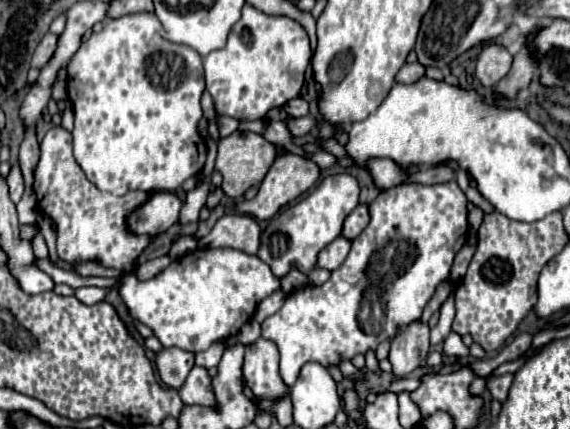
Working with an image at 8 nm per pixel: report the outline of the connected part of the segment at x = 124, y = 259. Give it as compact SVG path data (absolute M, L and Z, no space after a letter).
M54 126L46 132L40 144L40 162L34 172L34 190L38 198L38 210L48 214L58 232L58 258L74 264L86 260L98 260L106 268L130 270L140 252L148 246L150 236L134 236L126 230L126 216L148 200L146 192L128 192L126 196L114 196L98 190L78 166L72 154L72 134L62 126Z

